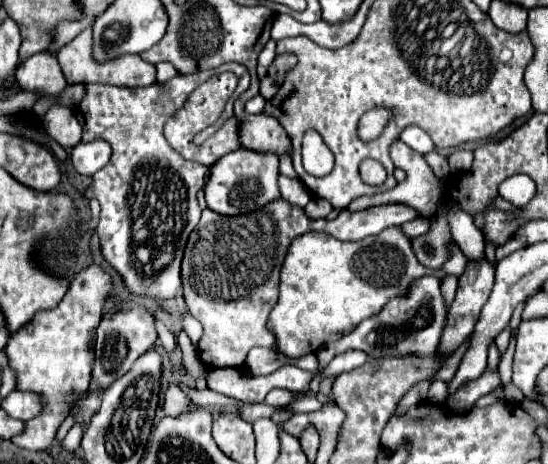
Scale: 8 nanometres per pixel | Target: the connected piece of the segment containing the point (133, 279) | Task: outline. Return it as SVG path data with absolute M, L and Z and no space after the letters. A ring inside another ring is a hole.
M227 63L219 69L199 71L195 75L177 73L167 83L153 83L151 87L141 89L87 85L87 95L75 109L83 127L83 141L103 139L113 151L109 163L91 177L85 197L93 197L101 203L101 221L95 233L101 237L103 257L111 267L115 267L127 289L137 297L155 297L167 301L169 297L175 297L181 287L181 257L185 241L201 217L197 191L203 189L209 167L187 161L179 153L171 151L163 139L163 125L177 109L183 107L185 99L197 85L221 71L233 71L239 83L219 121L195 136L195 144L200 145L206 140L207 134L216 133L233 115L235 99L249 87L249 73L243 65Z

